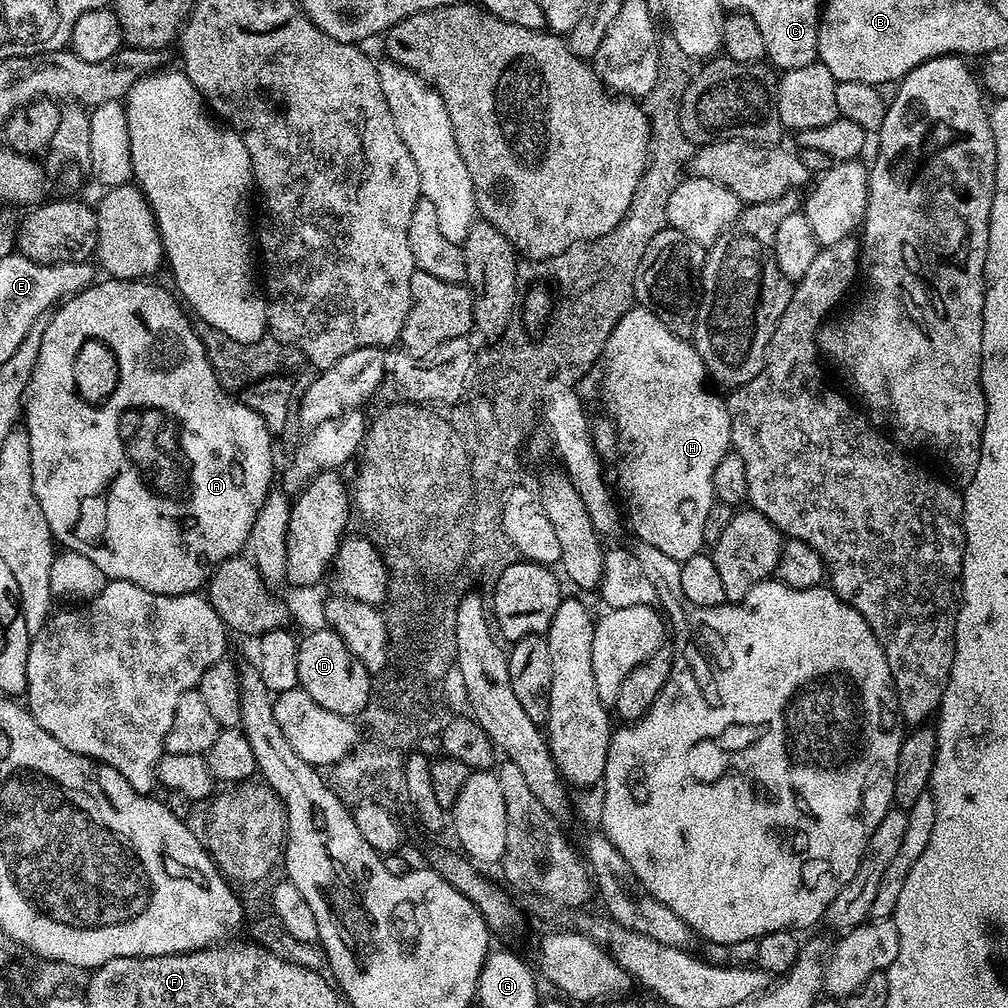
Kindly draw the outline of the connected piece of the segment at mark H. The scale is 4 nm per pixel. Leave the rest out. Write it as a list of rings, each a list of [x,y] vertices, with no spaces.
[[[633,306],[612,328],[600,360],[591,372],[591,382],[604,411],[604,416],[591,421],[592,443],[626,513],[626,524],[632,527],[633,537],[650,543],[669,558],[681,562],[690,558],[705,547],[703,526],[714,501],[714,466],[722,462],[732,447],[728,405],[708,389],[710,377],[695,344],[666,330],[650,310]]]

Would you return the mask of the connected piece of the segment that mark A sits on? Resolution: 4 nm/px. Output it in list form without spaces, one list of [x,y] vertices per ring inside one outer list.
[[[147,279],[102,280],[104,281],[94,282],[89,288],[67,297],[52,312],[50,326],[46,326],[46,334],[42,334],[42,346],[38,350],[34,374],[22,404],[22,424],[30,438],[30,470],[34,478],[34,494],[38,498],[38,506],[42,506],[42,514],[46,514],[53,541],[61,549],[90,558],[90,562],[94,562],[94,566],[98,566],[98,570],[102,570],[108,580],[134,582],[134,586],[142,586],[142,590],[163,596],[196,594],[207,585],[212,571],[219,564],[226,562],[226,558],[245,551],[248,535],[258,518],[258,510],[273,487],[274,436],[258,413],[239,399],[231,400],[224,393],[225,385],[212,368],[189,313],[171,291],[162,289],[156,282]]]

